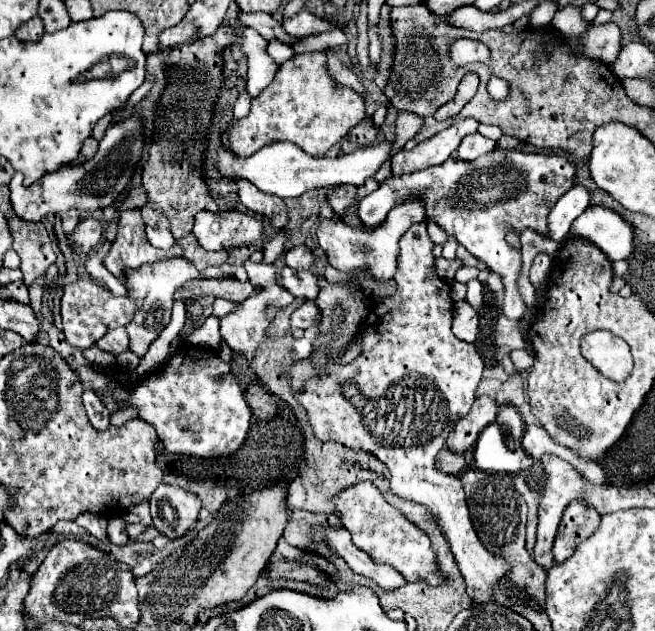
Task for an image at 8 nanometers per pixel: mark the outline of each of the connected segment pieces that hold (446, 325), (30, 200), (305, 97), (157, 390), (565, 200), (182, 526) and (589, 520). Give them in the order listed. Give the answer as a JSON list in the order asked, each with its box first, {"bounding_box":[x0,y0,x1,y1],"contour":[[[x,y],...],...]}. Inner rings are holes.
[{"bounding_box":[291,223,511,603],"contour":[[[425,223],[411,225],[411,229],[401,237],[399,245],[401,245],[401,253],[397,259],[399,263],[397,263],[397,273],[395,273],[397,291],[391,297],[379,301],[377,307],[373,307],[373,313],[361,323],[361,327],[357,329],[353,337],[363,345],[363,355],[349,365],[339,365],[337,361],[347,349],[343,347],[339,355],[335,357],[329,375],[319,377],[317,367],[321,367],[325,361],[325,351],[321,349],[315,359],[307,357],[305,361],[293,363],[291,385],[293,385],[297,401],[307,409],[311,427],[321,441],[337,441],[349,449],[363,449],[367,453],[373,453],[391,471],[391,489],[399,497],[421,503],[431,513],[437,513],[441,521],[441,531],[445,533],[451,545],[451,551],[465,579],[471,601],[473,603],[493,603],[495,601],[493,587],[501,579],[509,577],[511,567],[503,557],[493,555],[479,541],[471,525],[471,515],[467,509],[461,479],[455,475],[437,473],[437,467],[435,467],[435,455],[443,449],[445,439],[453,431],[455,423],[461,417],[465,417],[471,409],[471,403],[475,399],[475,389],[481,381],[485,363],[481,355],[477,353],[475,345],[459,341],[451,331],[453,301],[449,295],[449,285],[435,273],[435,267],[433,267],[435,257],[431,255],[433,241],[427,235]],[[395,309],[399,309],[399,315],[387,315]]]},{"bounding_box":[9,117,143,221],"contour":[[[129,117],[123,123],[111,125],[105,137],[99,141],[99,151],[91,161],[83,165],[65,165],[57,173],[47,173],[31,187],[23,187],[21,173],[15,171],[9,191],[11,191],[11,207],[17,217],[25,221],[41,221],[47,213],[65,213],[69,209],[77,209],[81,215],[93,213],[97,209],[109,207],[117,195],[129,185],[133,171],[143,153],[143,133],[141,121],[137,117]]]},{"bounding_box":[231,53,365,157],"contour":[[[299,53],[285,61],[275,79],[251,103],[253,109],[241,121],[231,121],[231,147],[239,157],[249,157],[263,145],[291,139],[309,155],[323,155],[365,119],[365,103],[351,89],[335,89],[325,69],[325,53]]]},{"bounding_box":[119,347,251,457],"contour":[[[183,347],[177,351],[165,367],[153,373],[155,377],[149,377],[133,387],[131,399],[121,405],[119,409],[125,407],[137,407],[139,417],[147,421],[149,425],[155,427],[159,439],[165,443],[165,449],[169,453],[187,453],[187,455],[197,455],[197,457],[219,457],[219,455],[231,455],[235,453],[241,443],[245,441],[249,427],[251,427],[251,409],[245,401],[245,395],[239,387],[239,381],[231,375],[229,363],[225,363],[219,355],[195,347]]]},{"bounding_box":[549,183,589,241],"contour":[[[577,183],[551,209],[551,215],[549,215],[549,237],[555,239],[555,241],[563,241],[565,233],[569,231],[569,225],[575,221],[575,217],[587,205],[589,205],[589,191],[583,185]]]},{"bounding_box":[149,483,203,539],"contour":[[[165,483],[153,491],[149,505],[153,527],[169,539],[179,539],[189,533],[195,527],[203,507],[195,493]]]},{"bounding_box":[553,501,601,563],"contour":[[[573,501],[573,505],[569,505],[563,513],[563,519],[555,537],[555,545],[553,545],[555,561],[563,563],[565,559],[569,559],[577,549],[577,545],[597,531],[599,521],[601,517],[595,509],[581,505],[581,501],[577,503]]]}]

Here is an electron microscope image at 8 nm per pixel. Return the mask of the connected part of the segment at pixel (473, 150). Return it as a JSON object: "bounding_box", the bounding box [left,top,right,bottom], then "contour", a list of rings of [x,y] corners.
{"bounding_box":[457,133,495,159],"contour":[[[471,133],[457,147],[457,157],[459,159],[477,159],[477,157],[481,157],[493,149],[495,149],[495,141],[483,137],[479,133]]]}

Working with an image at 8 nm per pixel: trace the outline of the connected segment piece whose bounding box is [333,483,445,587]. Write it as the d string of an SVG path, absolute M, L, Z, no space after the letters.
M359 483L355 487L343 489L339 495L335 495L333 503L337 507L341 525L351 533L353 543L361 551L369 553L369 557L395 567L407 581L425 581L431 587L445 581L445 573L437 563L437 555L429 537L415 523L407 521L395 507L391 507L371 483Z

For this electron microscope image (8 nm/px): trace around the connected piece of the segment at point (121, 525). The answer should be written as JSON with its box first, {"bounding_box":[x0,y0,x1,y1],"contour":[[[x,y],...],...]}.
{"bounding_box":[107,517,129,545],"contour":[[[121,517],[109,519],[107,535],[109,535],[109,541],[115,543],[115,545],[125,545],[125,543],[129,543],[129,537],[127,537],[127,531],[125,531],[125,521],[123,521]]]}

